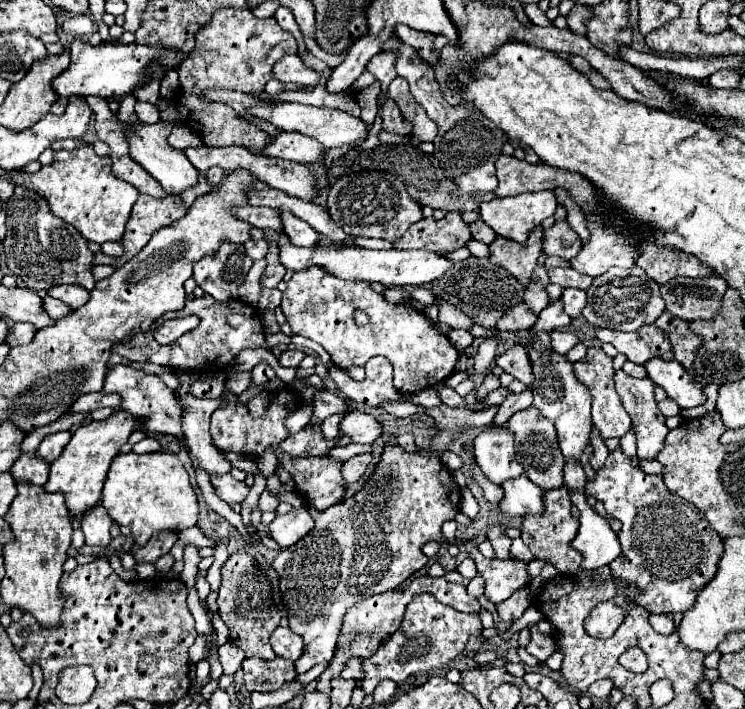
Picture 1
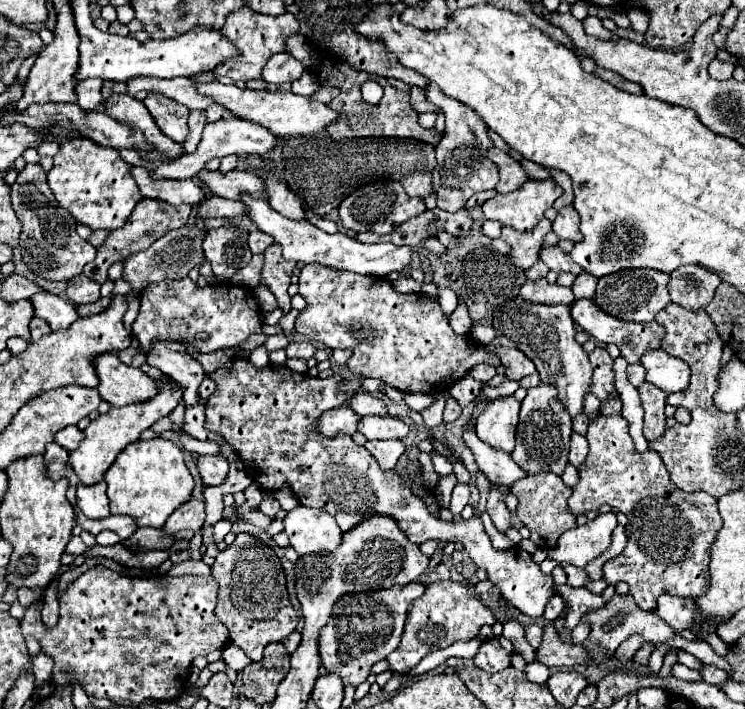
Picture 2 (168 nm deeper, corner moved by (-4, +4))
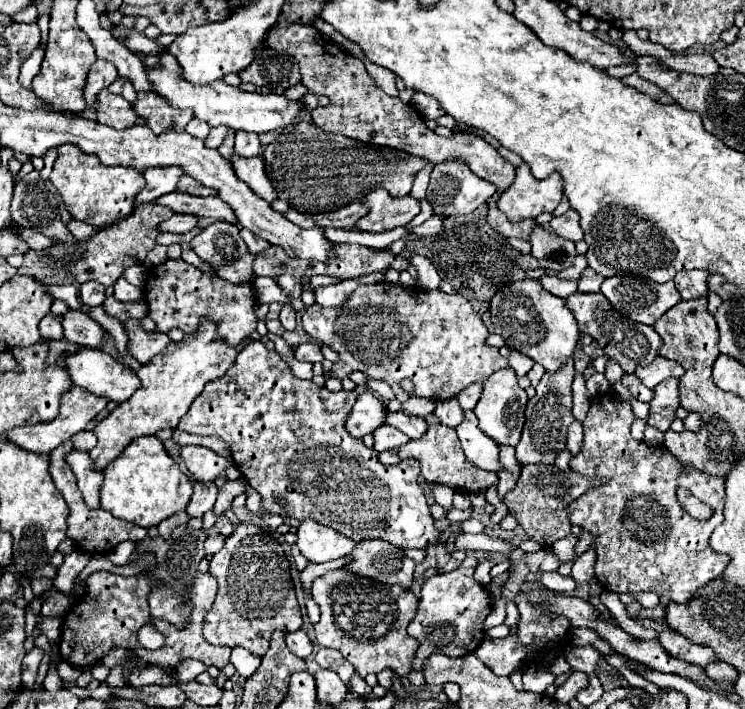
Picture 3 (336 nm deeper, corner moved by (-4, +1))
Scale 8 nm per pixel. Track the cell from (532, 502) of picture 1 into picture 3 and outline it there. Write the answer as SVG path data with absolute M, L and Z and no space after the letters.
M465 410L465 418L455 430L457 430L457 436L461 440L465 456L475 466L479 466L483 470L491 470L491 472L501 470L499 446L495 446L495 442L491 442L491 438L487 438L487 434L483 434L479 430L473 410Z

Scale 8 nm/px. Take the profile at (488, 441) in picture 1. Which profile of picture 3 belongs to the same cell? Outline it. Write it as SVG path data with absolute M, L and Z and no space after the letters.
M511 368L493 372L483 382L483 392L481 392L479 404L475 406L475 414L479 418L479 428L489 438L493 438L499 446L517 446L523 424L525 424L525 404L527 404L527 394L523 388L517 386L515 372Z

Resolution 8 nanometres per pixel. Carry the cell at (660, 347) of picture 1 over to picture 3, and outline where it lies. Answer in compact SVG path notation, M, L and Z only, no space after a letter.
M577 292L571 298L567 298L565 304L569 306L569 310L573 310L579 330L583 334L593 336L595 342L603 348L603 352L609 358L613 358L615 362L619 362L623 372L627 372L627 374L635 372L637 364L651 364L659 356L661 336L651 326L637 324L637 322L631 322L629 318L623 318L617 310L611 308L611 304L607 302L607 298L601 292L597 292L597 294L579 294Z

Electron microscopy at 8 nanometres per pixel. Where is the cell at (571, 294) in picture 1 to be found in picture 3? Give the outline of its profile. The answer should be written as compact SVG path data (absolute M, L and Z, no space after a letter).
M585 268L581 278L579 278L579 292L583 294L593 294L593 292L599 292L599 286L605 278L601 274L597 274L595 270L591 268Z

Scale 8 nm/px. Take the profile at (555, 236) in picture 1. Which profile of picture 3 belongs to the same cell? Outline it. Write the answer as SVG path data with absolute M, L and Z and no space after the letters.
M573 208L569 212L565 212L563 216L553 218L551 228L553 228L555 234L559 234L567 240L573 240L573 242L583 240L583 232L581 232L581 226L579 226L579 214Z

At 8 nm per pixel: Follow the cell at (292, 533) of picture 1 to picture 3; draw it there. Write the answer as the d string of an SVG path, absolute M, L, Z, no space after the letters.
M307 518L301 520L297 528L297 548L311 562L327 562L347 556L355 548L355 542L329 526Z

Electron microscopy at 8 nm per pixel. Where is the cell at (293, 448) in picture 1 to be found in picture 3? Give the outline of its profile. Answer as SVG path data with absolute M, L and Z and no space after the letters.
M367 390L357 396L357 402L351 414L347 416L347 422L345 422L347 432L355 438L371 434L377 426L383 424L383 416L385 416L383 402L373 392Z

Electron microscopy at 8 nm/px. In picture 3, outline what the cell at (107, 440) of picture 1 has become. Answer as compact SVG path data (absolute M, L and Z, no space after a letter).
M203 320L195 334L187 334L181 342L173 342L163 354L155 356L137 372L141 388L95 426L93 432L99 442L95 448L89 450L93 468L103 470L109 464L109 460L117 458L123 452L123 448L137 436L151 436L157 430L175 428L181 416L189 410L191 402L203 390L203 386L223 376L233 364L235 356L237 350L219 340L215 324L211 320Z

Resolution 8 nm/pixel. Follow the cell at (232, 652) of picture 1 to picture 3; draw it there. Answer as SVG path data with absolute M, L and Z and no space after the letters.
M233 648L229 662L235 666L237 674L241 674L243 678L249 678L249 676L253 674L253 670L257 670L261 658L253 656L253 654L251 654L249 650L245 650L245 648Z

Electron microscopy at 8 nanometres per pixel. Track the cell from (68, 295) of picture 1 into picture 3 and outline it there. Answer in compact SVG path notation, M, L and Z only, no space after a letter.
M85 282L81 284L79 288L79 298L83 304L95 308L95 306L101 306L103 300L105 300L105 286L99 284L99 282Z

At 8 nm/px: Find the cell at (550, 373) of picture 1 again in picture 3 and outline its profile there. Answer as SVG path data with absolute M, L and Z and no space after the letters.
M525 278L521 282L513 282L507 286L507 290L501 290L495 294L495 298L491 298L489 312L495 334L503 336L511 350L517 350L541 364L545 372L555 374L569 358L575 356L575 348L581 336L575 314L567 308L565 300L543 290L537 280Z

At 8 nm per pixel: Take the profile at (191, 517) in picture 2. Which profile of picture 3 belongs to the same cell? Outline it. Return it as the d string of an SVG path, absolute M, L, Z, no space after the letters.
M195 482L193 496L191 496L185 512L189 514L189 518L203 518L203 514L213 508L215 500L217 500L217 486L215 484L203 486L201 482Z

